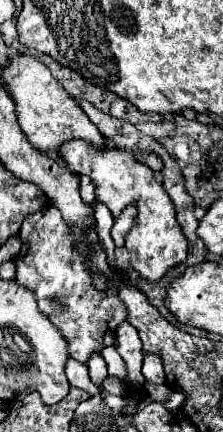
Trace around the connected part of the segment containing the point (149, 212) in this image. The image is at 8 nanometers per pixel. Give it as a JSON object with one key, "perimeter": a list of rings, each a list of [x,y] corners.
{"perimeter":[[[72,141],[62,147],[62,157],[70,169],[78,175],[88,175],[96,185],[96,199],[104,203],[112,215],[116,217],[128,203],[136,201],[138,205],[138,225],[126,235],[126,249],[130,251],[130,265],[140,273],[142,279],[156,285],[164,279],[164,275],[186,261],[188,241],[174,217],[174,205],[170,205],[170,197],[162,189],[162,183],[156,179],[154,171],[144,163],[138,163],[128,151],[106,147],[94,149],[86,145],[86,141]]]}

